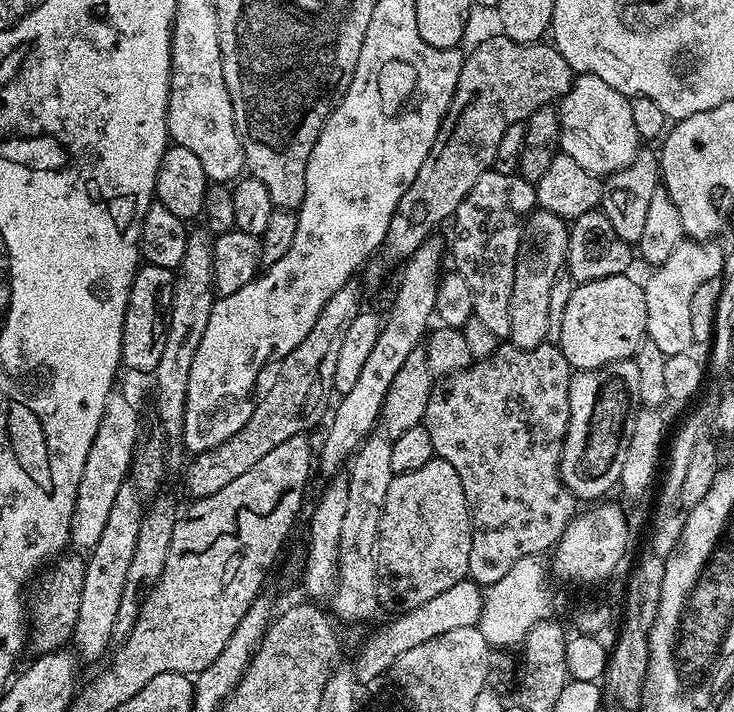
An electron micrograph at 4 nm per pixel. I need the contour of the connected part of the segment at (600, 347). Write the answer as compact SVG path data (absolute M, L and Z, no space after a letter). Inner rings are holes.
M631 275L598 278L594 282L576 284L570 294L570 300L562 315L562 334L559 348L573 370L604 368L616 360L630 360L635 357L640 345L644 343L648 327L646 326L646 294L643 283L631 280Z

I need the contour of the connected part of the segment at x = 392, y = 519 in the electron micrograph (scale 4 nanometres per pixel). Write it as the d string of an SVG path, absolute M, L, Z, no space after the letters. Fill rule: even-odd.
M434 458L430 462L426 462L426 466L420 467L418 470L410 470L410 474L402 474L401 476L393 475L390 482L390 490L386 490L386 502L380 511L380 521L378 522L378 534L376 535L376 577L378 578L378 598L380 599L380 608L386 610L389 608L389 613L399 614L408 612L414 606L422 606L422 602L430 602L430 598L435 598L437 594L442 594L442 590L450 590L450 586L454 586L457 582L468 576L468 567L470 566L470 546L472 545L472 516L468 513L468 503L466 502L466 494L462 490L462 478L458 474L458 470L454 470L454 466L450 466L450 462Z

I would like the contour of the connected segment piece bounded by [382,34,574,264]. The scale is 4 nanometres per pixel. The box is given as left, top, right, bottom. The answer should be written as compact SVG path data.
M503 34L495 35L482 41L472 53L469 51L465 55L462 74L458 76L458 86L438 130L438 138L434 138L434 146L430 146L426 162L422 162L414 182L410 182L410 190L402 194L394 218L390 218L390 226L382 245L382 256L392 264L407 260L414 254L414 250L418 250L422 241L435 233L432 231L443 220L448 222L455 217L462 198L470 194L474 182L478 182L478 178L482 178L482 174L491 169L498 154L498 146L502 143L502 134L506 134L510 125L525 123L539 107L558 102L570 90L574 79L572 67L551 43L523 44L514 42Z

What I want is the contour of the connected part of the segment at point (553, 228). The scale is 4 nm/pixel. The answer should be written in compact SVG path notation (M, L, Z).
M543 210L533 211L532 215L524 222L524 233L520 239L518 258L514 266L514 290L510 290L510 334L508 340L515 348L530 350L545 343L549 327L550 290L554 282L565 271L564 259L568 253L569 225L558 214L550 214Z

